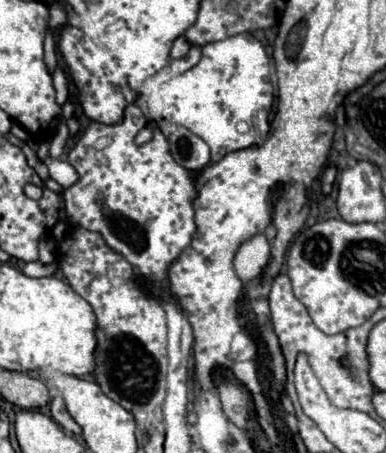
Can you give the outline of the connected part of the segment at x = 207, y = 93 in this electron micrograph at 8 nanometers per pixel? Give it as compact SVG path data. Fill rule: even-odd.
M249 32L205 44L195 68L161 86L159 94L165 104L163 118L173 124L183 124L203 138L211 148L211 162L219 162L229 152L265 140L273 106L273 86L265 80L269 72L267 52Z

